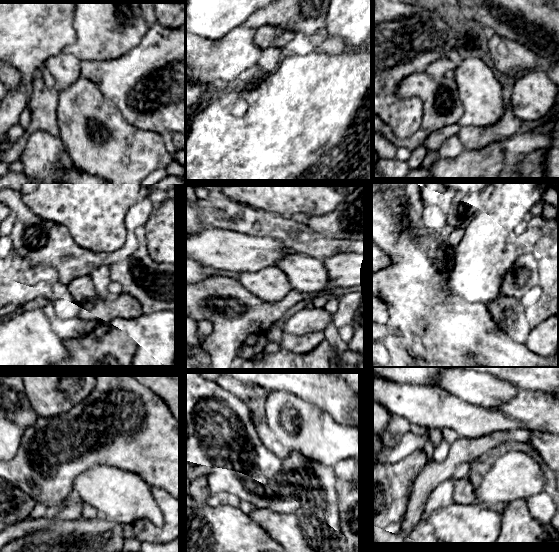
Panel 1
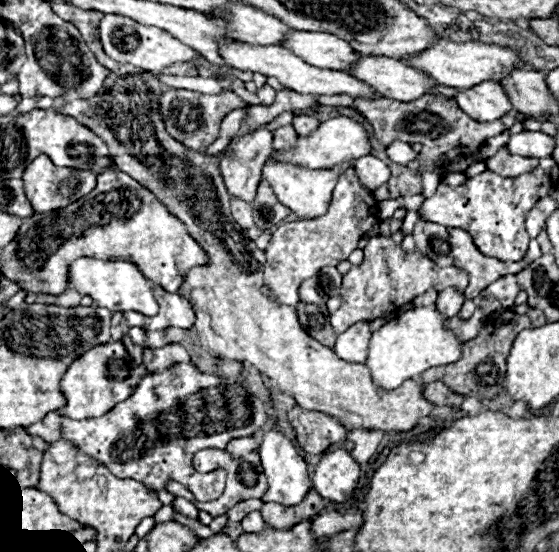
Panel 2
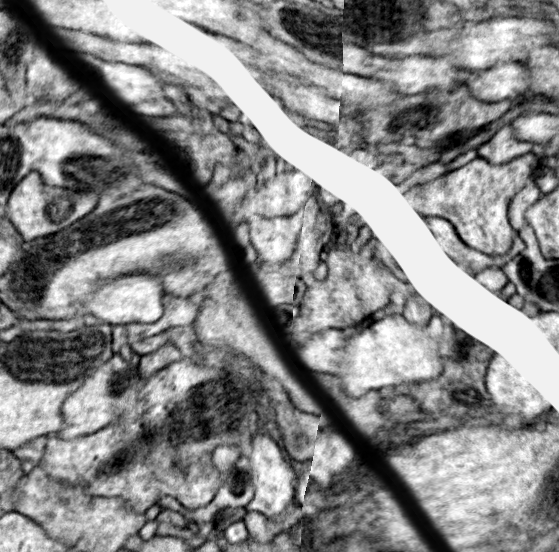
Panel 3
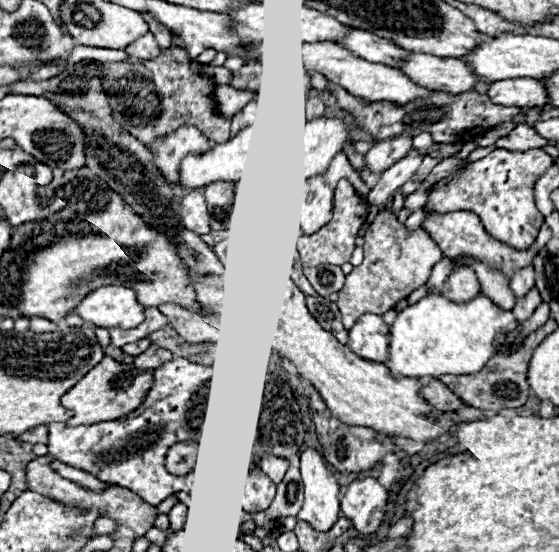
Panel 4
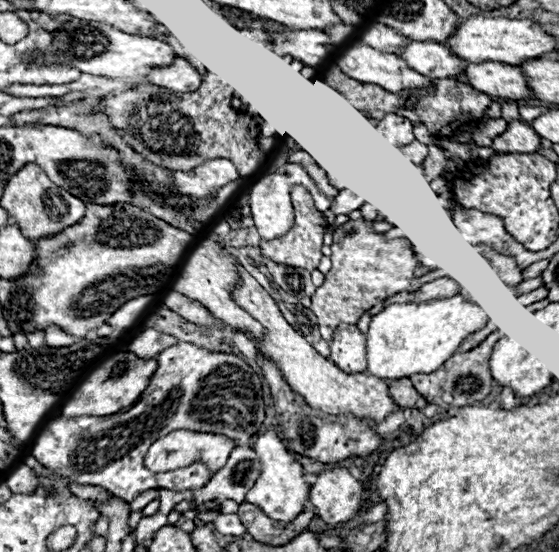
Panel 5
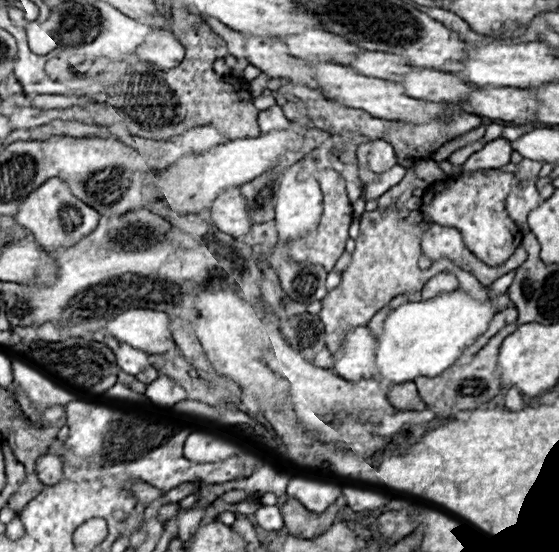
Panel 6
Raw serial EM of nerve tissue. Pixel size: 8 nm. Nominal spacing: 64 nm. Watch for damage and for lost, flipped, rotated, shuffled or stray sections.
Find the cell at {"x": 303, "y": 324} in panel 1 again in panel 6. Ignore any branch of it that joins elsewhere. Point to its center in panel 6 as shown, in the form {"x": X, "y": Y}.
{"x": 546, "y": 147}

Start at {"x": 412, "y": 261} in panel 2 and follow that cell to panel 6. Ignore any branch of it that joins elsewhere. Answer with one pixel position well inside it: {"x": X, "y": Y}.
{"x": 385, "y": 262}

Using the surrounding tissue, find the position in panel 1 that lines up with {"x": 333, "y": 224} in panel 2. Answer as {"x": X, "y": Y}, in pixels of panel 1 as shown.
{"x": 499, "y": 200}

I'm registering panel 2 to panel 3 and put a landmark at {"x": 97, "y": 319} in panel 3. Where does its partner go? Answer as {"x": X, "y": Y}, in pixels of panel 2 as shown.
{"x": 94, "y": 300}

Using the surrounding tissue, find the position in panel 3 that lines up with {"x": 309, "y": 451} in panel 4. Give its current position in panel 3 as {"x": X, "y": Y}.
{"x": 265, "y": 441}

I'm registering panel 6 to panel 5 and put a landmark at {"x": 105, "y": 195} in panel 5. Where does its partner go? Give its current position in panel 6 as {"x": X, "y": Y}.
{"x": 119, "y": 202}

